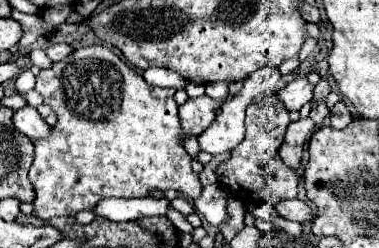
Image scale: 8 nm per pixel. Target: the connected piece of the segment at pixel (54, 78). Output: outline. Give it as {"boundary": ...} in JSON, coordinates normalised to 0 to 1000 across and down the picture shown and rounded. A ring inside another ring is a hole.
{"boundary":[[[245,181],[245,190],[214,190],[214,198],[198,198],[187,206],[182,230],[172,230],[166,246],[156,254],[140,254],[129,278],[113,278],[103,302],[98,302],[98,343],[92,343],[92,367],[113,391],[113,415],[129,423],[145,464],[150,464],[150,504],[135,520],[135,536],[119,552],[119,560],[98,560],[87,569],[92,585],[92,641],[87,641],[87,665],[77,681],[77,722],[87,738],[87,762],[92,762],[92,810],[87,810],[87,867],[98,883],[135,883],[135,875],[193,875],[203,867],[208,851],[235,851],[245,843],[266,802],[277,794],[388,794],[398,762],[425,762],[425,770],[441,770],[441,762],[462,762],[472,770],[488,802],[509,810],[530,786],[530,738],[525,738],[525,706],[504,690],[504,633],[493,625],[493,609],[483,601],[483,585],[472,577],[472,536],[478,536],[478,504],[472,504],[472,464],[467,464],[467,415],[456,399],[462,383],[462,359],[446,351],[446,359],[430,359],[430,351],[404,351],[393,343],[377,302],[367,286],[356,286],[351,270],[340,270],[335,254],[325,254],[288,190],[277,181]]]}

